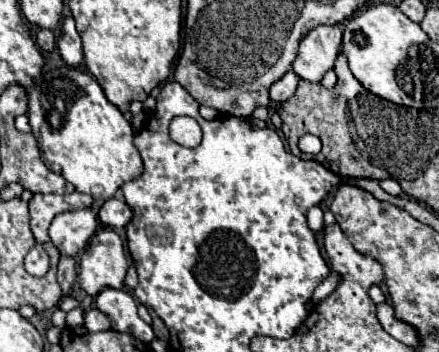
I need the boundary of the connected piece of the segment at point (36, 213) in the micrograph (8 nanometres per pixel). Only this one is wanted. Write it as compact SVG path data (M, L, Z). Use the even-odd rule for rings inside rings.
M74 191L70 195L36 193L32 197L32 201L28 203L30 205L30 227L32 227L36 241L38 243L48 241L48 227L58 213L90 208L92 203L94 203L94 199L90 195L82 195L78 191Z

